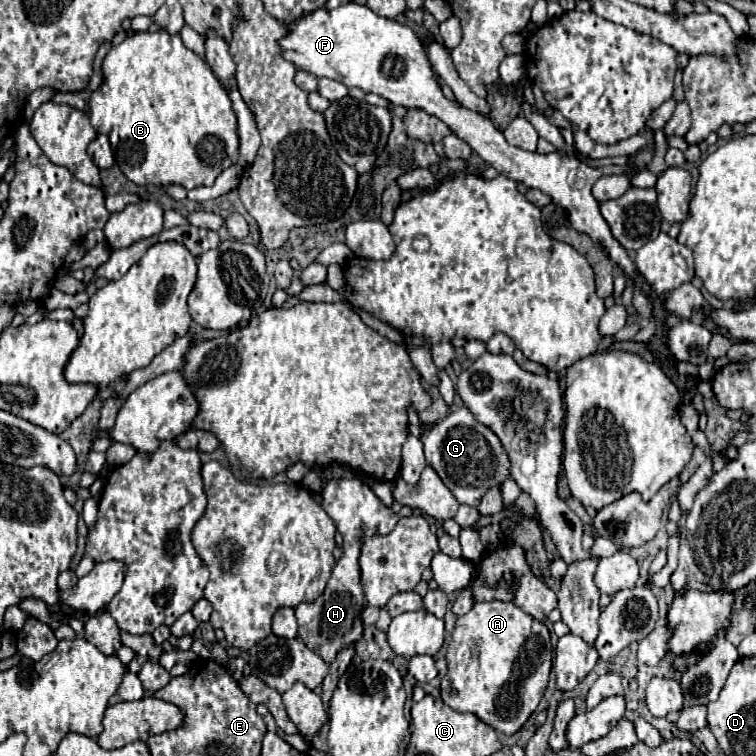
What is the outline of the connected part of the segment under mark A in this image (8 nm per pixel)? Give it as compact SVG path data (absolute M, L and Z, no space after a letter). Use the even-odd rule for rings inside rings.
M501 600L477 602L471 608L471 612L457 618L445 658L449 672L441 680L443 702L457 712L471 712L479 716L485 724L493 726L497 732L511 736L527 722L527 718L533 714L547 688L553 660L549 628L541 620L535 620L533 616L525 614L513 602L501 602Z

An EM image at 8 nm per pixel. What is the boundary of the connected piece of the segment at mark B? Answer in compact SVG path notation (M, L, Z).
M139 32L133 36L127 36L121 44L113 46L105 60L103 60L103 84L89 96L89 114L91 114L91 124L99 134L105 134L111 142L113 154L115 154L115 162L117 166L123 170L123 174L139 184L139 186L167 186L167 184L181 184L187 190L195 188L195 186L213 186L215 178L229 168L231 164L237 162L239 158L239 140L237 140L237 128L235 128L235 112L231 108L231 98L227 94L227 90L223 88L223 84L215 78L215 74L211 72L211 68L205 64L203 58L199 58L195 52L191 52L189 48L185 48L183 40L179 34L175 36L167 36L167 32Z

